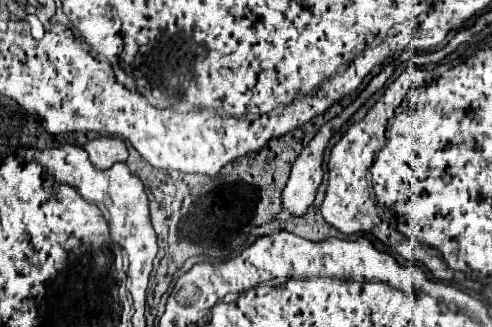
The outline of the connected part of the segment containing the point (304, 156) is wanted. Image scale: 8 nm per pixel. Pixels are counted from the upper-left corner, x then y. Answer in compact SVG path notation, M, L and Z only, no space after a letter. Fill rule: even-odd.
M329 124L321 126L319 132L313 136L313 140L303 148L299 158L295 160L287 186L281 194L281 206L291 216L303 216L307 208L313 204L315 192L323 178L321 170L323 152L331 136L333 136L331 126Z

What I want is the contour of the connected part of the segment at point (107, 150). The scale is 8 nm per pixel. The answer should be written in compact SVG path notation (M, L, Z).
M95 138L83 146L95 168L107 170L117 162L127 160L127 148L121 138Z

